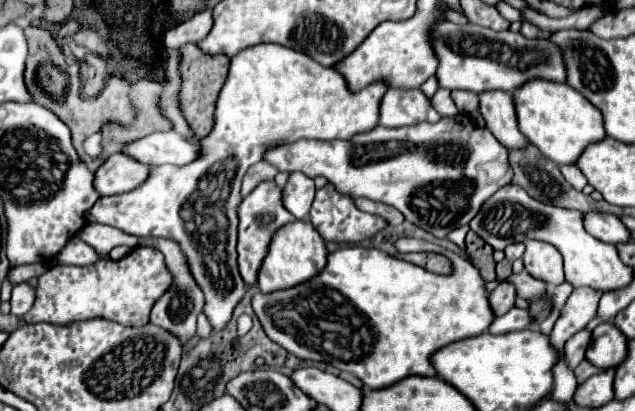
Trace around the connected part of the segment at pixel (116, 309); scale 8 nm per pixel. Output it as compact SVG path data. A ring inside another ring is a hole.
M136 247L124 259L100 259L86 267L54 265L38 279L38 295L32 309L24 315L26 323L58 323L84 321L92 317L104 317L130 327L142 327L150 319L150 311L172 283L172 275L164 265L162 255L156 249Z

